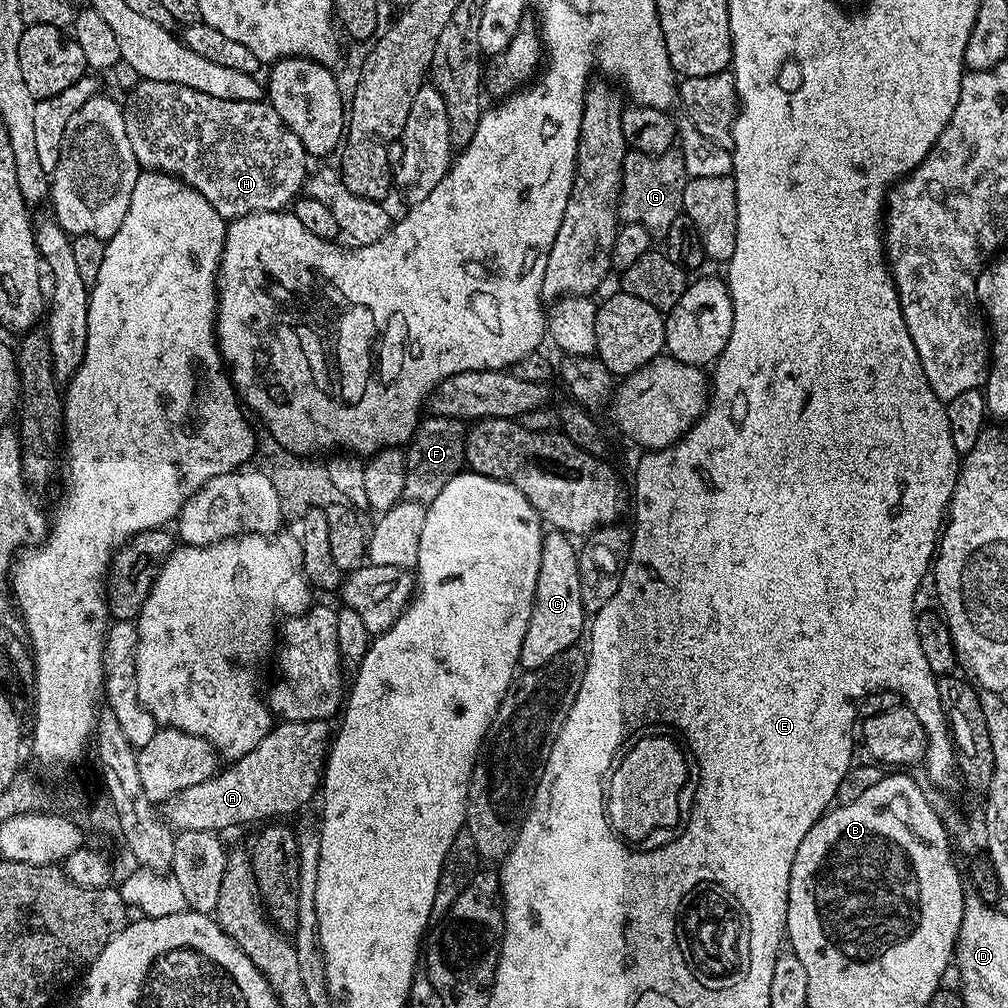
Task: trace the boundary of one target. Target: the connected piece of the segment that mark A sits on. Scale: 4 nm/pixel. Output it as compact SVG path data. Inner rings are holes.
M284 720L277 723L271 731L266 734L266 738L262 738L262 742L254 748L250 754L246 754L241 760L235 761L228 769L217 771L215 776L206 778L206 782L198 782L198 786L190 786L186 790L179 792L177 796L172 796L168 800L163 801L162 815L167 820L168 825L176 832L189 832L190 830L206 830L217 834L223 833L223 828L232 828L235 824L252 824L255 820L267 821L269 818L288 818L291 812L299 810L303 804L308 804L312 799L317 799L318 789L321 787L324 779L324 765L326 757L330 751L330 727L329 721L326 720Z

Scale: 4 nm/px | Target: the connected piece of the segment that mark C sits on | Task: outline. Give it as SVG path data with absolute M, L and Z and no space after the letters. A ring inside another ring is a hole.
M545 531L542 542L542 566L538 566L538 586L534 590L534 602L530 622L526 626L526 638L522 642L519 667L524 670L546 666L562 655L567 648L577 647L576 640L585 635L586 606L582 602L580 585L580 554L573 537L566 532Z

